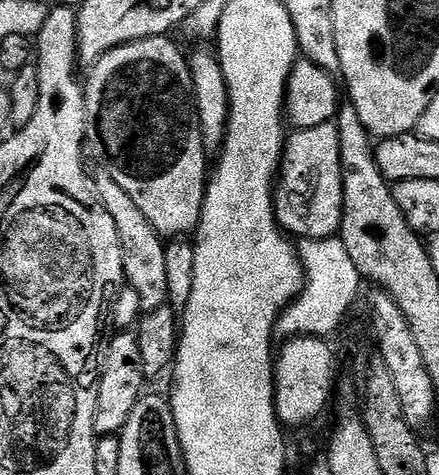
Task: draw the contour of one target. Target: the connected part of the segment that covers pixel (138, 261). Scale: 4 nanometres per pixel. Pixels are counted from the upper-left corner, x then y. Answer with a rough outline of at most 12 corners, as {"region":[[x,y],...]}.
{"region":[[104,166],[91,176],[145,312],[167,303],[166,241]]}

